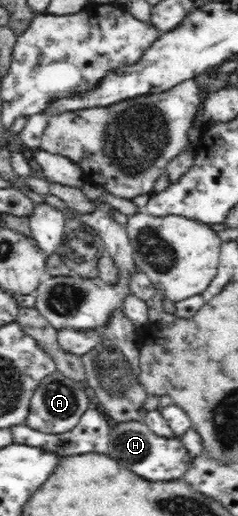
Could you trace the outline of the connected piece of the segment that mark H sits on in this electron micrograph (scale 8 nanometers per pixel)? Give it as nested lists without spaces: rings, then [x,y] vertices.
[[[123,422],[117,424],[111,430],[111,444],[109,452],[106,455],[112,457],[117,463],[122,464],[125,468],[133,470],[141,478],[153,482],[171,482],[181,480],[189,470],[189,466],[194,462],[194,458],[182,444],[179,437],[165,438],[154,434],[142,422]]]

